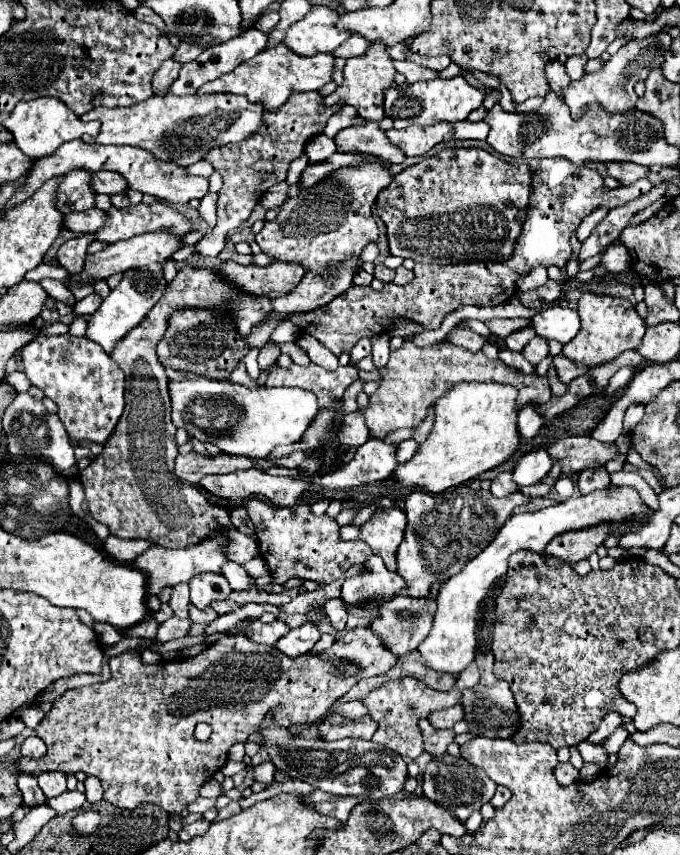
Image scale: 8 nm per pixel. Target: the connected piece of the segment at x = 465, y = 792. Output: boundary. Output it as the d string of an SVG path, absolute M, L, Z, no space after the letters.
M444 753L440 757L432 757L428 767L422 771L422 791L430 801L452 811L452 815L464 823L470 817L470 813L480 811L480 807L492 799L496 783L466 759Z

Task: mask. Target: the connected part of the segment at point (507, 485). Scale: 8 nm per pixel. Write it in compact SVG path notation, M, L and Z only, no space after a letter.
M500 473L500 475L492 481L490 493L492 493L494 497L506 497L506 495L518 491L518 487L516 487L516 483L512 481L510 475L512 475L512 473Z

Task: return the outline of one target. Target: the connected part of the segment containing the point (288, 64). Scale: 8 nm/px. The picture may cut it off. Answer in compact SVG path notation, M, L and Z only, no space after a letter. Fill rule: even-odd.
M276 45L276 47L268 47L266 51L258 53L256 57L252 57L250 61L240 63L234 71L202 85L196 95L204 95L204 93L236 93L236 95L244 95L250 103L262 103L266 111L274 111L280 105L284 105L284 101L292 95L292 93L300 93L300 91L318 91L322 85L326 85L332 77L332 61L334 55L312 55L312 57L294 57L292 53L288 53L288 49L284 49L284 45Z

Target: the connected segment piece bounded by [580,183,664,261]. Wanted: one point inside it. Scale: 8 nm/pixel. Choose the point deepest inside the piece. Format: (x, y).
(614, 223)

